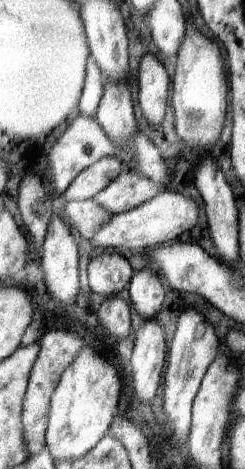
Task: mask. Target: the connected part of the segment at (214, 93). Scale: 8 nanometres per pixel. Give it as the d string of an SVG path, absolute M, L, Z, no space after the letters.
M190 27L184 34L177 53L177 66L173 76L171 106L177 136L195 150L213 146L225 124L225 114L229 106L229 88L225 86L227 82L219 48L198 28Z

